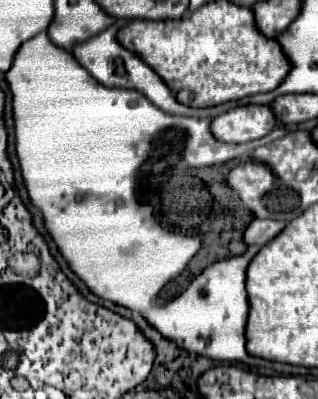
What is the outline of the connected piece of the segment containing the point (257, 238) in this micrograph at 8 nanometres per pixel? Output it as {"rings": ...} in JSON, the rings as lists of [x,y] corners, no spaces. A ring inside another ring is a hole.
{"rings":[[[255,219],[245,231],[245,243],[249,245],[267,245],[271,243],[279,231],[285,229],[285,221],[273,221],[273,219]]]}

